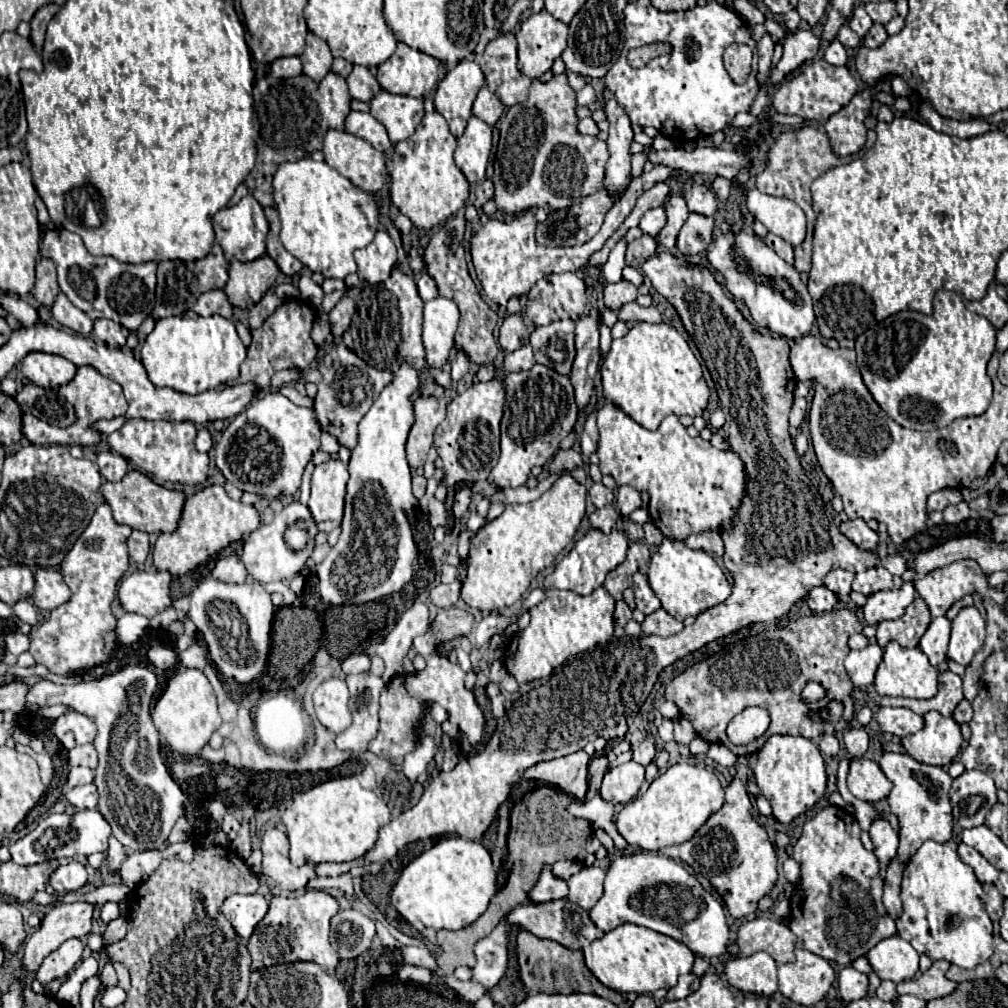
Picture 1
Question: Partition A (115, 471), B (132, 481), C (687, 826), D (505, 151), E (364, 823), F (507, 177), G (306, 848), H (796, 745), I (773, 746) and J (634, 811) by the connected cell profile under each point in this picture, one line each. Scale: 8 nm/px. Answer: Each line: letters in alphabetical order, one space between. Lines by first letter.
A
B
C J
D F
E G
H I

